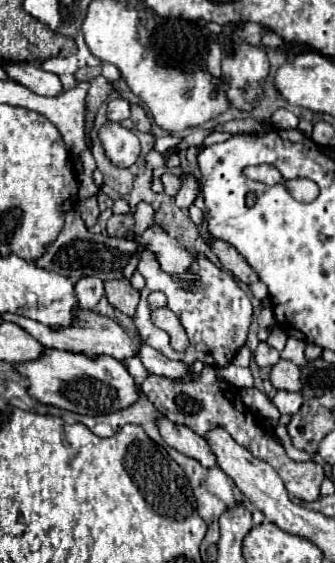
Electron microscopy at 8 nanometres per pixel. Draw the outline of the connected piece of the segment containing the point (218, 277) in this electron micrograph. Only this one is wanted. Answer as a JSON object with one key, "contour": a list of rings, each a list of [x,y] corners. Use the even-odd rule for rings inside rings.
{"contour":[[[151,251],[141,253],[137,269],[145,277],[145,287],[139,291],[141,297],[139,297],[137,311],[133,315],[133,323],[137,327],[139,337],[147,345],[155,347],[165,357],[169,357],[173,361],[181,361],[181,363],[185,363],[185,367],[189,367],[189,375],[185,375],[185,379],[177,379],[177,381],[187,383],[193,379],[191,367],[195,361],[203,361],[205,365],[211,365],[211,367],[229,365],[247,339],[247,329],[251,325],[251,315],[253,315],[251,301],[247,299],[247,293],[239,287],[237,279],[233,279],[233,275],[229,275],[227,271],[219,269],[213,261],[209,261],[201,253],[191,255],[191,267],[189,267],[189,275],[195,275],[199,279],[197,289],[189,289],[189,283],[181,281],[175,275],[169,275],[167,271],[161,271],[161,267],[157,263],[157,255],[153,255]],[[153,289],[161,289],[167,295],[167,307],[176,314],[188,339],[191,339],[187,351],[183,351],[183,353],[173,351],[173,347],[169,345],[169,335],[151,323],[151,309],[147,305],[147,295]]]}

